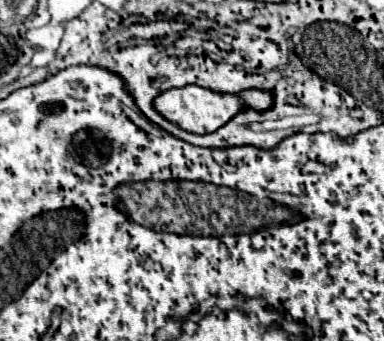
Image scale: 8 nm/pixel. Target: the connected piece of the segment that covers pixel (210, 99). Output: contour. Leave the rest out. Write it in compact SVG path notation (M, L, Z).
M184 86L184 88L172 88L170 92L162 92L158 100L154 100L154 108L162 112L164 118L178 124L180 128L194 132L194 134L210 134L222 128L226 122L230 122L238 112L252 108L256 112L266 112L274 106L274 96L268 90L244 90L238 94L226 94L226 92L214 92L202 86Z

